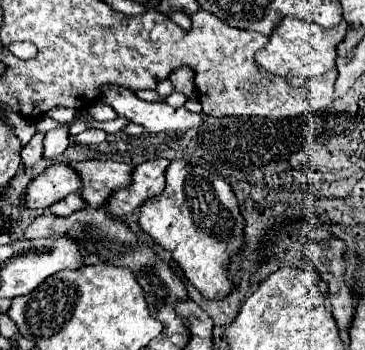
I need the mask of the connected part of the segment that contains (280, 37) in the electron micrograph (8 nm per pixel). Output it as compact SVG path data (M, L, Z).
M285 16L279 22L279 26L273 30L273 34L269 36L267 46L255 54L255 60L265 70L279 74L283 78L299 76L303 80L309 80L335 66L335 58L337 58L335 48L345 38L345 32L347 32L345 20L341 20L337 30L333 30L333 28L323 28L323 26L307 22L307 20L299 20L295 16Z

